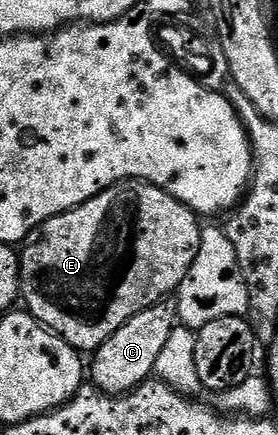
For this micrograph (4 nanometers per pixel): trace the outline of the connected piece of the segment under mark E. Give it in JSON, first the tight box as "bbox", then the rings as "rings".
{"bbox":[19,180,200,354],"rings":[[[126,180],[115,184],[101,194],[89,198],[89,202],[49,218],[43,225],[33,229],[27,235],[19,252],[19,290],[22,303],[27,303],[24,304],[26,311],[30,312],[31,317],[38,324],[43,325],[50,332],[57,333],[66,344],[73,346],[76,352],[94,354],[111,335],[116,334],[117,330],[120,330],[121,326],[125,326],[134,315],[140,314],[147,307],[151,307],[161,300],[168,299],[172,294],[178,293],[185,274],[189,274],[189,266],[193,266],[193,258],[197,258],[200,231],[200,217],[181,202],[177,202],[177,198],[173,198],[165,190],[152,184],[146,184],[143,180]]]}

